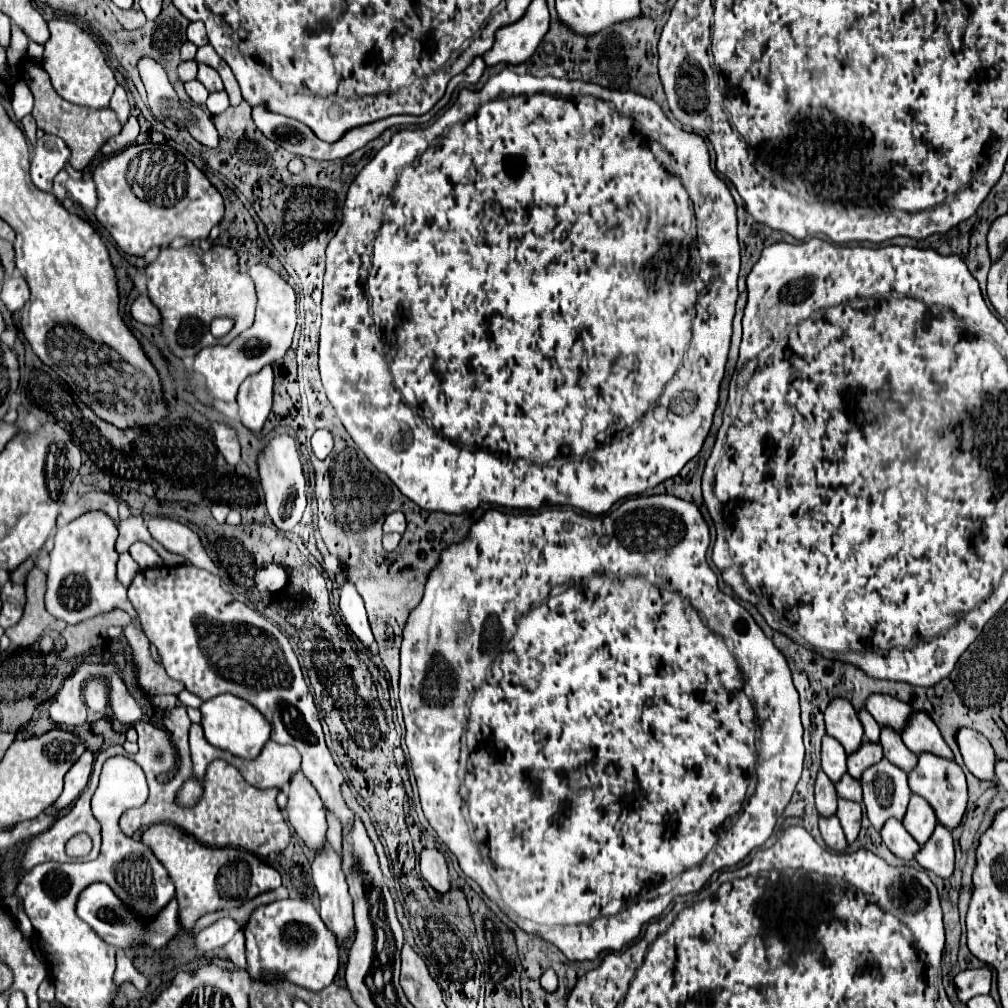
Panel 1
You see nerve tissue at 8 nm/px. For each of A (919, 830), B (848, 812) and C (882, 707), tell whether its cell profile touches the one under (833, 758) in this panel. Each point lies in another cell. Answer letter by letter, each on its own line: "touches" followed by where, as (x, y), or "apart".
A: apart
B: apart
C: apart

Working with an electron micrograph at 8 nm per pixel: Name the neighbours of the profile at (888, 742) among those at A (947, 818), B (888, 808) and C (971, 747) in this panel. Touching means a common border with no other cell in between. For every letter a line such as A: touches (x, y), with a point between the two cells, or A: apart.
A: touches (916, 764)
B: touches (896, 766)
C: apart

